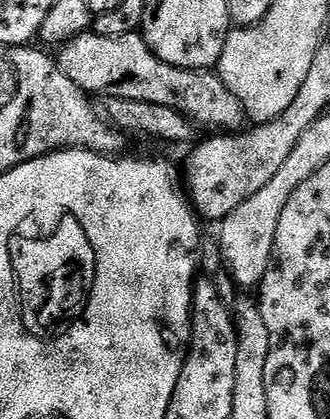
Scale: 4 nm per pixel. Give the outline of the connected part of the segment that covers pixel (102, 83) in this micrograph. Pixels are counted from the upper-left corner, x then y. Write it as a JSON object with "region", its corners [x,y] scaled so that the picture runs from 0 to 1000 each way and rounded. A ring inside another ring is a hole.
{"region":[[[267,76],[194,100],[173,119],[179,167],[242,205],[270,229],[312,224],[324,234],[439,239],[452,248],[500,248],[548,267],[594,298],[633,301],[645,315],[712,315],[739,298],[730,239],[682,210],[661,174],[639,167],[552,167],[500,153],[452,115],[430,79],[391,86],[294,86]]]}

